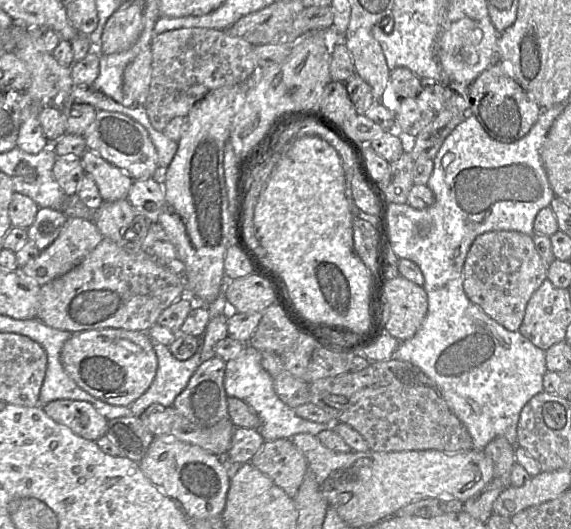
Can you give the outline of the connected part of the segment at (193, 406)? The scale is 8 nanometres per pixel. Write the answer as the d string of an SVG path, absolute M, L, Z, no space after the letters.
M216 355L203 362L172 406L200 427L211 427L229 418L225 371L226 362Z

